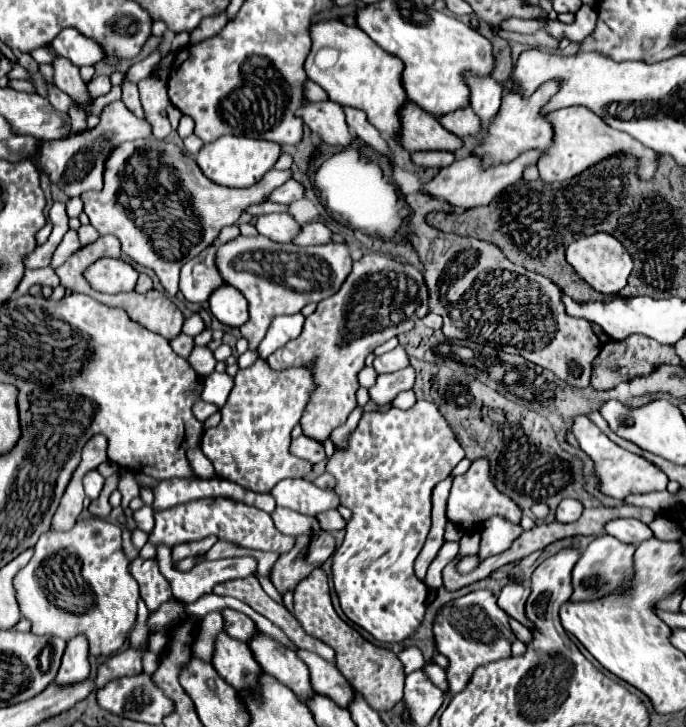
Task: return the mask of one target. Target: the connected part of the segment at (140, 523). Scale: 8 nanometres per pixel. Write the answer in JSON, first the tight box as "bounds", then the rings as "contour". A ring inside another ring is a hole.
{"bounds":[133,504,153,532],"contour":[[[143,504],[139,510],[135,510],[133,520],[135,520],[137,528],[141,528],[145,532],[151,532],[151,526],[153,526],[153,510],[151,510],[151,506]]]}

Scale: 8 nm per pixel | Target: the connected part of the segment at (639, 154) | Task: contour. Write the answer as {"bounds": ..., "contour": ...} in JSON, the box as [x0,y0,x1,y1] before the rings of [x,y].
{"bounds":[537,106,659,182],"contour":[[[569,106],[553,112],[551,124],[555,126],[555,142],[547,148],[547,154],[537,162],[539,174],[545,182],[563,182],[569,178],[579,176],[587,168],[615,156],[615,154],[627,154],[637,160],[637,178],[639,180],[651,180],[657,164],[659,164],[659,154],[655,150],[647,150],[643,144],[639,144],[635,138],[631,138],[627,132],[619,132],[611,126],[605,124],[605,120],[597,114],[593,114],[585,106]]]}

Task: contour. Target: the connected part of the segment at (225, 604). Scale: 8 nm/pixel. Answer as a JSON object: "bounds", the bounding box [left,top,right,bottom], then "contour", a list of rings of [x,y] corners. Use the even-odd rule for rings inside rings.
{"bounds":[187,594,249,618],"contour":[[[207,594],[205,598],[199,598],[197,602],[189,604],[189,606],[187,606],[187,614],[193,614],[193,616],[203,618],[205,614],[209,614],[209,612],[213,612],[213,610],[215,610],[215,612],[221,612],[221,610],[225,610],[225,608],[235,608],[235,610],[239,610],[239,612],[243,612],[243,614],[249,612],[249,606],[243,604],[241,600],[221,598],[221,596],[215,596],[215,594]]]}

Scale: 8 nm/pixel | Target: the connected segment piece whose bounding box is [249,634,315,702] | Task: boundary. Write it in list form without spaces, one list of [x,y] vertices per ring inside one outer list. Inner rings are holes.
[[[259,634],[251,640],[249,648],[255,654],[255,660],[261,664],[261,668],[285,684],[287,688],[293,690],[293,694],[301,700],[307,702],[313,698],[315,690],[311,686],[311,676],[307,670],[307,664],[291,650],[275,642],[273,638]]]

